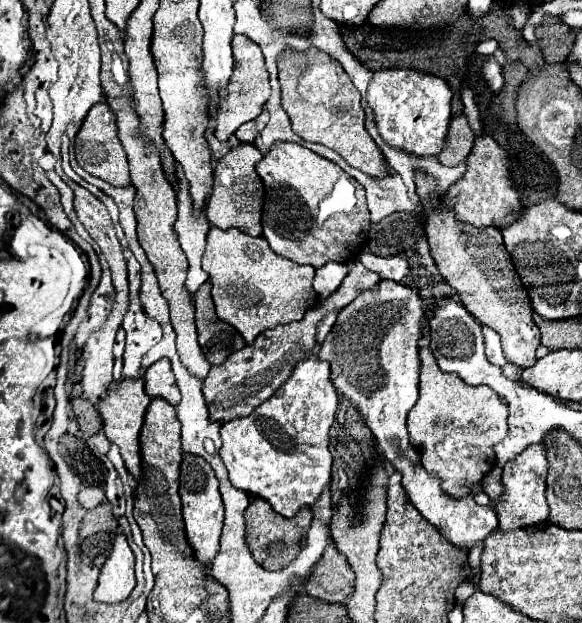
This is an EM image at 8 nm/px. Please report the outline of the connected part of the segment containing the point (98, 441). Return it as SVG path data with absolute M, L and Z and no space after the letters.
M100 431L100 433L96 433L96 435L92 435L92 437L88 439L88 447L90 447L94 453L98 453L98 455L106 455L108 449L110 449L110 441L108 441L106 435Z

